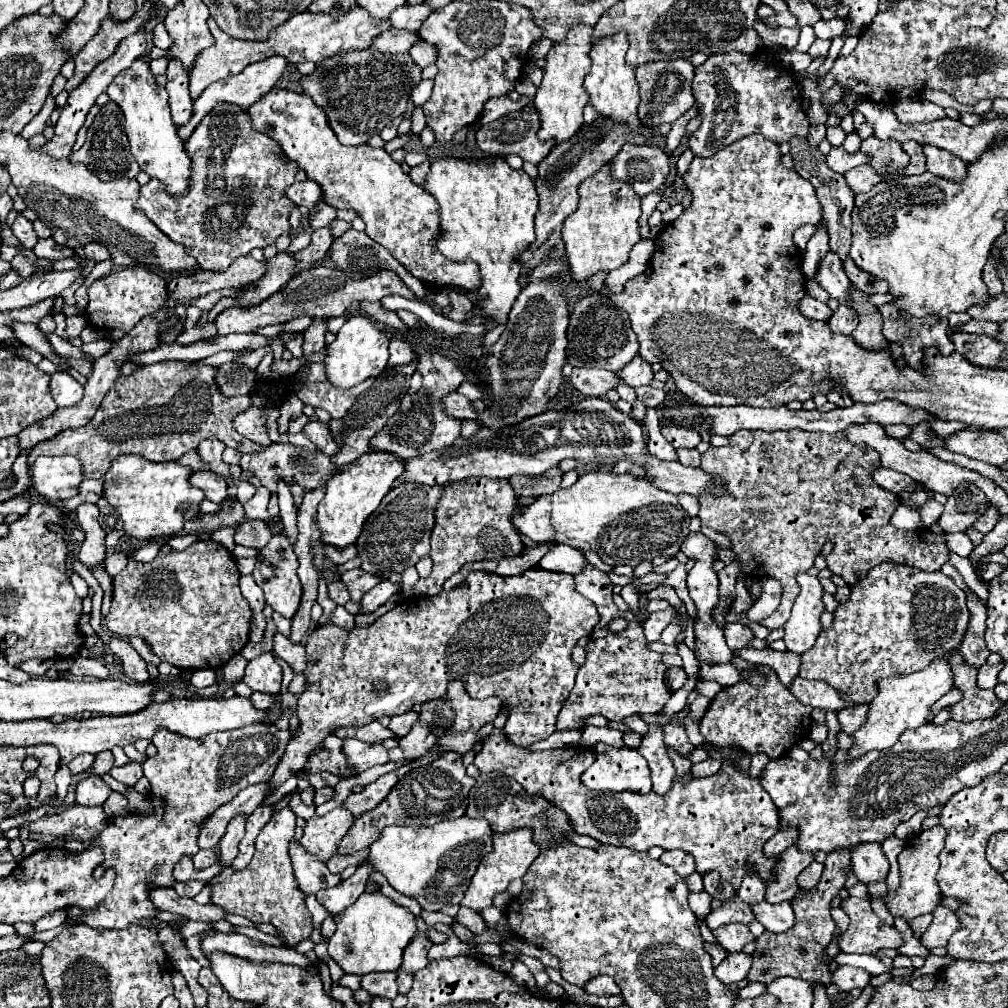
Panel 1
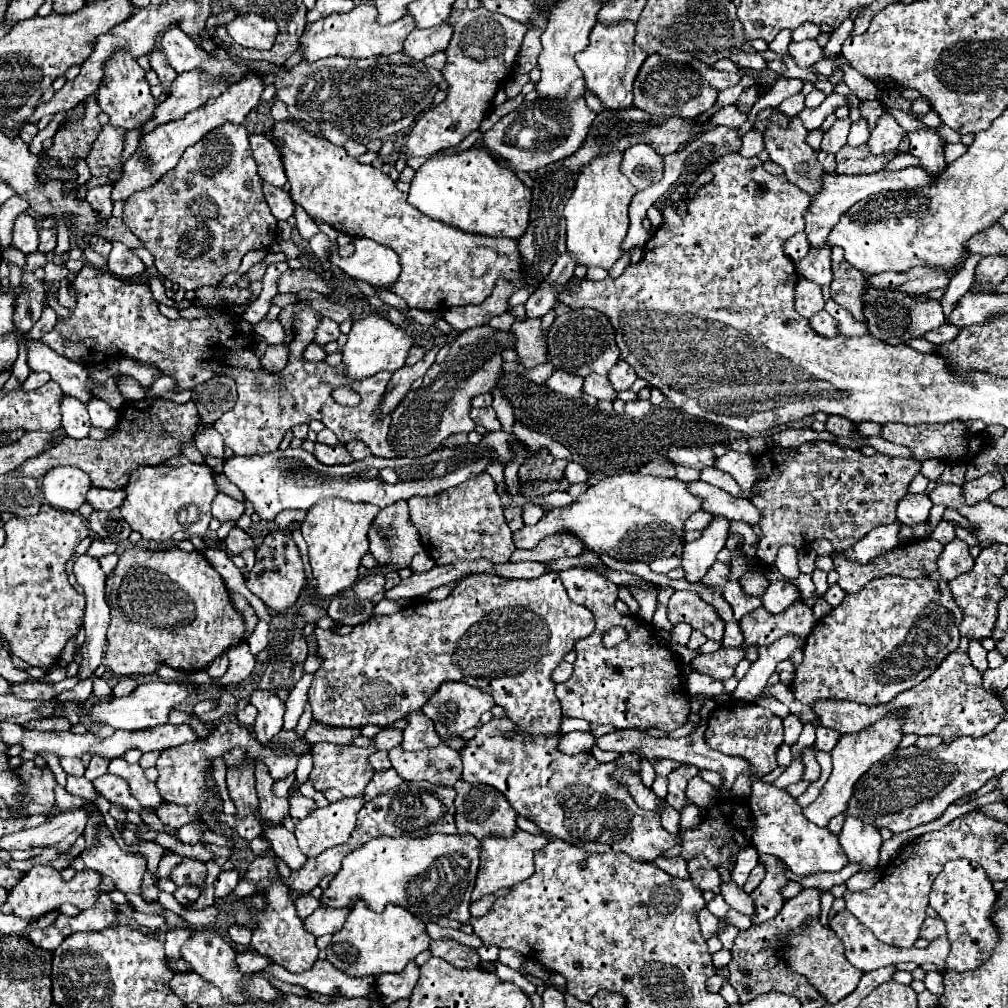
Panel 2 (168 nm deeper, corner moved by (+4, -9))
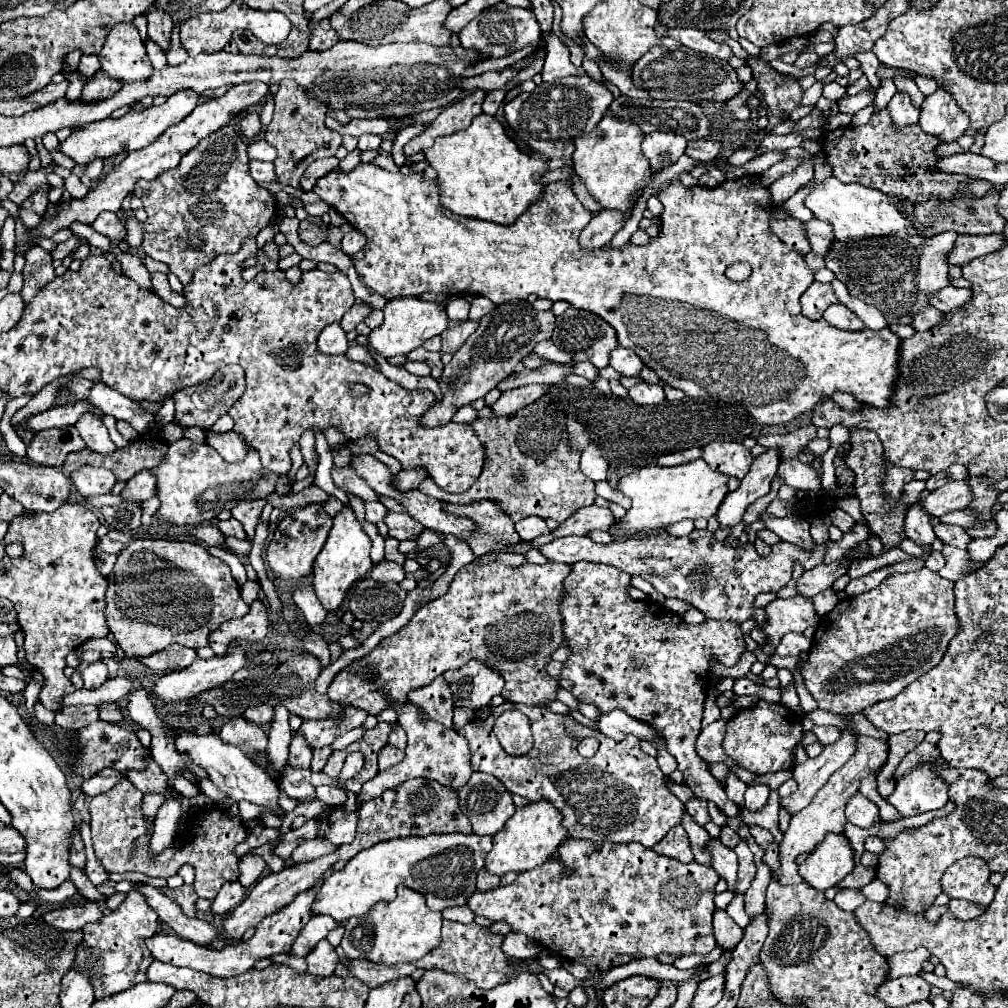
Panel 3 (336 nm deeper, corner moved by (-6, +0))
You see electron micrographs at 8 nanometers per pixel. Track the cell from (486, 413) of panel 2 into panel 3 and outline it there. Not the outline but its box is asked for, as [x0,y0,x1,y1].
[493,384,549,416]

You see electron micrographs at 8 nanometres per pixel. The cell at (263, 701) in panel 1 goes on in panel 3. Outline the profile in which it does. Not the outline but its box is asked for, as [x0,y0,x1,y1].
[243,706,275,726]

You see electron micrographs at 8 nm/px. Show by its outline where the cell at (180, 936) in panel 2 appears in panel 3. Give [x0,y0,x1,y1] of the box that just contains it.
[167,886,197,916]

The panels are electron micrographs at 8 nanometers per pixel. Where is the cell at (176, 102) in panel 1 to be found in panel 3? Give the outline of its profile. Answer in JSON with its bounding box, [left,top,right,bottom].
[147,4,173,50]

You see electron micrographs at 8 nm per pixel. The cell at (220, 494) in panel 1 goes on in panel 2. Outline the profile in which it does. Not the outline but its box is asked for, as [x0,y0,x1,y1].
[213,493,243,521]

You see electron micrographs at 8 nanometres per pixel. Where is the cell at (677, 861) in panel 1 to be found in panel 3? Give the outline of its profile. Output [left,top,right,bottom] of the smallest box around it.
[653,826,693,862]

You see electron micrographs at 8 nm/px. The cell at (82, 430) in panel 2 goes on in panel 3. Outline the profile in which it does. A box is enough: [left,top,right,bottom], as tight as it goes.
[75,414,117,454]

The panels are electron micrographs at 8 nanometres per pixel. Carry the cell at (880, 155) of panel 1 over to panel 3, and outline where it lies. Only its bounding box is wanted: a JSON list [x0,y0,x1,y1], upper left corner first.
[887,92,919,126]

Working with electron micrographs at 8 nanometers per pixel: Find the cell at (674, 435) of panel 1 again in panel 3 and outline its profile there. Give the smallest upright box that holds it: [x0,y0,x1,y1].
[703,442,753,480]

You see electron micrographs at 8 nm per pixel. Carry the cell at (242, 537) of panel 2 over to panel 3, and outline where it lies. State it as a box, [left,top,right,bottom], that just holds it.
[217,518,245,540]

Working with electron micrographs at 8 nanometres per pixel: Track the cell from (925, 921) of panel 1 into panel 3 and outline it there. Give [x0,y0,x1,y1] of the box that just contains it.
[949,900,985,920]

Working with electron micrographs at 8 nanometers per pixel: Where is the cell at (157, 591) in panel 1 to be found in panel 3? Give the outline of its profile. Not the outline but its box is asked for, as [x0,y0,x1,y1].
[107,540,249,658]

